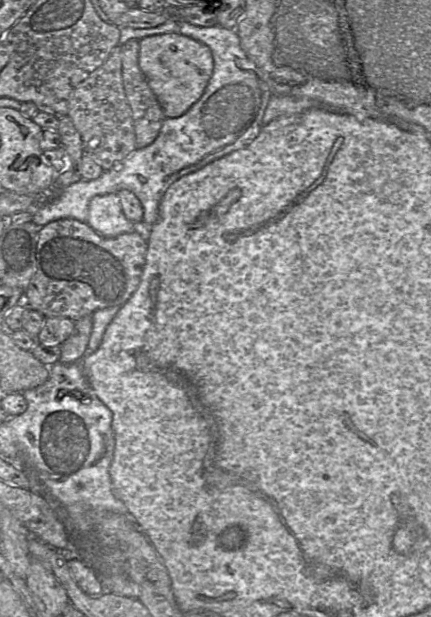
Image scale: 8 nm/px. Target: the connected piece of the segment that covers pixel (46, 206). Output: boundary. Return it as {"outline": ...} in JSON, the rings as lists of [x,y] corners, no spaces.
{"outline":[[[173,16],[154,28],[120,27],[119,30],[119,46],[132,39],[140,41],[147,36],[168,33],[182,34],[204,43],[210,48],[214,62],[208,85],[201,98],[182,116],[164,119],[159,135],[152,144],[135,149],[120,165],[103,171],[97,179],[81,179],[61,191],[54,190],[53,194],[51,192],[34,208],[31,221],[38,227],[63,218],[88,223],[89,203],[94,196],[117,194],[120,190],[127,189],[132,191],[142,204],[144,217],[142,221],[134,222],[134,232],[139,233],[147,242],[153,224],[158,219],[161,199],[169,186],[178,178],[250,144],[262,128],[271,93],[267,84],[259,77],[254,63],[242,49],[236,29],[226,29],[219,25],[195,26]]]}

